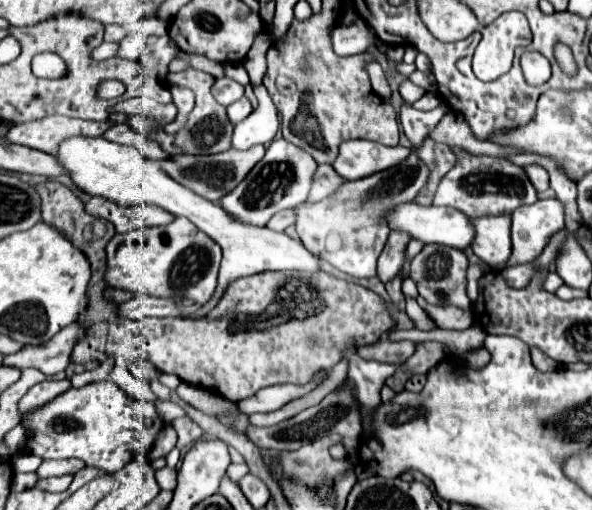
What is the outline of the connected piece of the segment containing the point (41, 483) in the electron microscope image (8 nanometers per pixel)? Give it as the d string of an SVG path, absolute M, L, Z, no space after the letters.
M61 475L61 477L49 477L49 479L39 479L35 483L35 487L43 489L43 491L49 491L49 493L59 493L59 491L65 491L73 481L73 475Z

